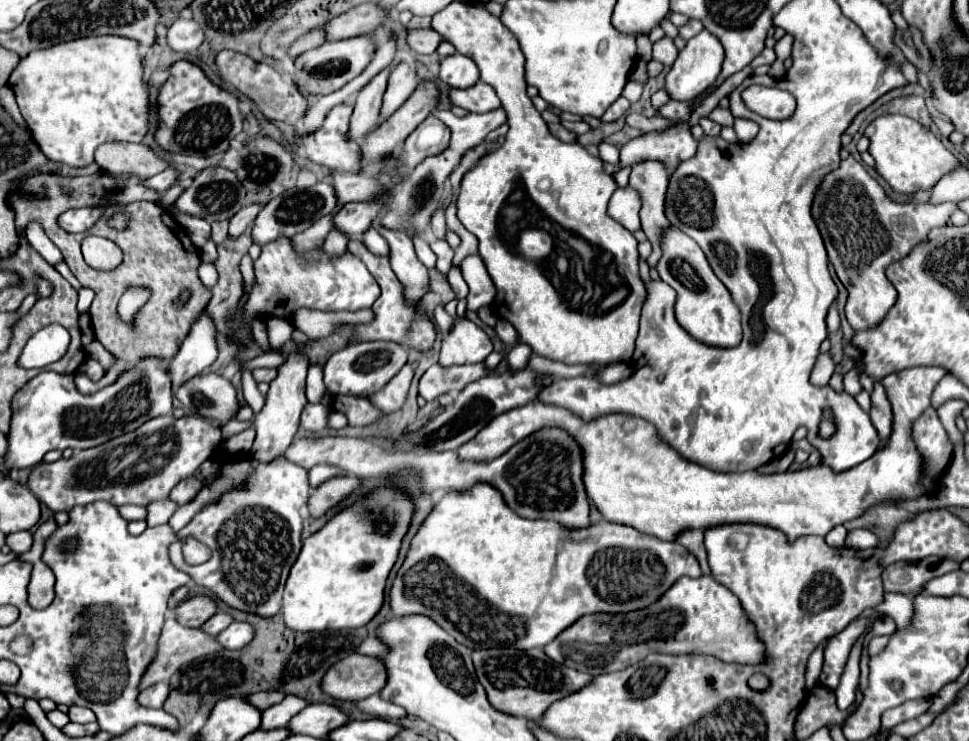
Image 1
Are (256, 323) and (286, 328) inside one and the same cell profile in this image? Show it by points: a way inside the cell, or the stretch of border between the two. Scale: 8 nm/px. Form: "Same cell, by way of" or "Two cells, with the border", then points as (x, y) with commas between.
Two cells, with the border (265, 320), (270, 347)

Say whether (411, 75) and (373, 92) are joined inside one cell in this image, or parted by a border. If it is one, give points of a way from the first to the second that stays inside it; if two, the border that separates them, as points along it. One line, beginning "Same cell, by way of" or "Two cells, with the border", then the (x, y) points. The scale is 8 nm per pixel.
Two cells, with the border (381, 122), (382, 101), (383, 96), (386, 92), (386, 85), (388, 84), (389, 74), (390, 71), (392, 71), (392, 65)

